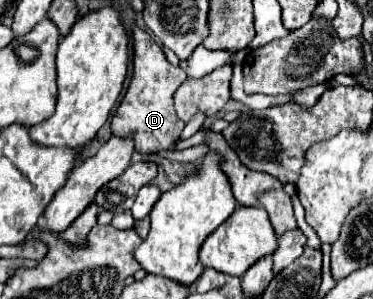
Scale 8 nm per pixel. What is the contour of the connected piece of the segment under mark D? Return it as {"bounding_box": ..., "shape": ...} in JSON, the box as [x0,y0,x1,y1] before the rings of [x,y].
{"bounding_box":[111,26,187,156],"shape":[[[133,26],[133,44],[135,44],[135,60],[133,60],[133,78],[129,90],[119,104],[117,112],[111,118],[111,132],[115,136],[135,136],[135,150],[143,156],[157,154],[159,150],[175,150],[175,144],[185,128],[185,122],[179,120],[173,106],[175,90],[187,80],[187,74],[173,66],[165,54],[161,44],[157,44],[145,30]]]}

